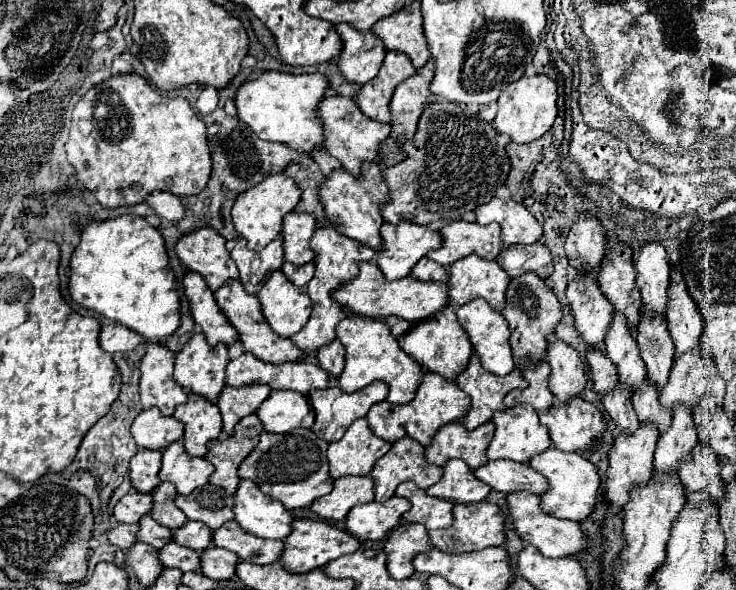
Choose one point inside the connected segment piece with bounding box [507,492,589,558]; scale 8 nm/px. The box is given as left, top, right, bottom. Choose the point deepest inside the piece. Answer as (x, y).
(554, 538)

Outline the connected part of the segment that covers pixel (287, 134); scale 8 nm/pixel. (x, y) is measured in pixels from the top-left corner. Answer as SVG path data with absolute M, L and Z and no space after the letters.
M263 72L257 80L247 80L235 96L239 120L245 122L259 138L267 142L283 142L295 146L301 154L313 154L315 148L323 148L323 122L319 122L317 106L329 88L329 78L323 74L285 74L285 72Z

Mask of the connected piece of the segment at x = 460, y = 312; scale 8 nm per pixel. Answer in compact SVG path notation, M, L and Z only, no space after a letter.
M477 298L477 300L471 300L457 308L457 320L463 326L463 330L469 334L475 354L481 358L481 364L485 370L489 370L491 374L497 374L497 376L505 376L515 368L513 356L511 356L511 346L509 346L509 326L507 326L507 320L503 318L503 314L493 310L483 298Z

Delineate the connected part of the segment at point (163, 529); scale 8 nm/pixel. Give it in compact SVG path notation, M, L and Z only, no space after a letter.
M143 516L139 522L139 540L151 544L153 548L161 550L167 542L171 542L171 530L167 526L157 524L151 516Z

